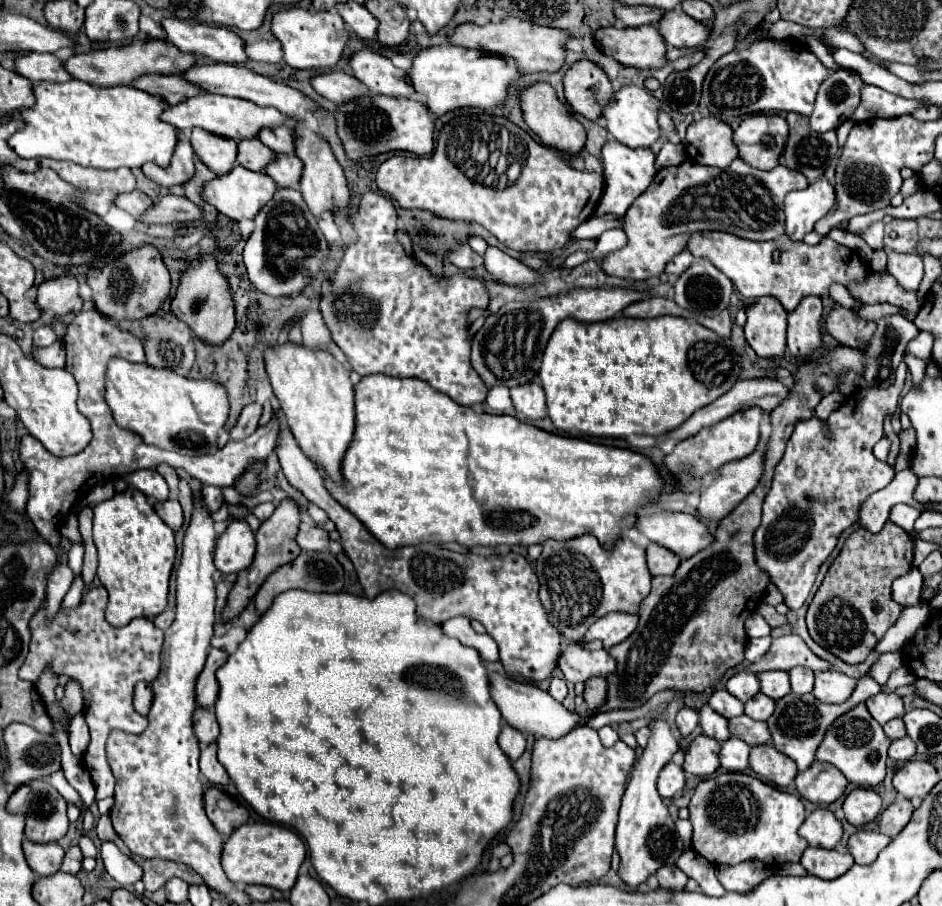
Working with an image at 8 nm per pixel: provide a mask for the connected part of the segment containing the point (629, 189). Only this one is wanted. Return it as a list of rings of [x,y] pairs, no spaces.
[[[607,141],[601,149],[601,157],[605,161],[603,173],[605,173],[605,191],[601,195],[601,201],[595,209],[595,217],[599,215],[625,215],[625,211],[629,209],[629,205],[649,187],[649,183],[653,181],[657,169],[655,169],[655,153],[649,147],[625,147],[617,141]]]

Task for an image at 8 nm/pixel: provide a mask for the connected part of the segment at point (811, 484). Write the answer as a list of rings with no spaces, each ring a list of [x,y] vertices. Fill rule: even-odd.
[[[901,361],[901,365],[897,367],[897,377],[891,387],[887,389],[861,387],[845,403],[841,403],[841,407],[835,409],[827,421],[833,435],[831,439],[825,437],[821,429],[821,421],[813,417],[809,421],[797,423],[787,443],[785,455],[775,469],[771,491],[765,497],[763,521],[753,533],[753,543],[755,543],[755,561],[759,569],[765,571],[769,575],[769,581],[783,593],[785,605],[789,609],[799,609],[809,597],[809,591],[819,573],[819,567],[835,549],[839,535],[857,521],[857,503],[861,503],[861,499],[885,487],[895,475],[895,471],[887,463],[879,461],[873,455],[873,445],[879,439],[883,439],[885,417],[889,415],[893,417],[897,411],[897,403],[905,383],[905,373],[907,373],[907,365]]]

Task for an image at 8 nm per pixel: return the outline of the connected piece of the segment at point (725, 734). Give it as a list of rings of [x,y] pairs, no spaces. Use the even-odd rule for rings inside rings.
[[[703,705],[699,711],[699,719],[701,719],[701,729],[705,735],[717,739],[717,741],[727,741],[731,737],[729,727],[727,727],[727,719],[717,715],[709,705]]]

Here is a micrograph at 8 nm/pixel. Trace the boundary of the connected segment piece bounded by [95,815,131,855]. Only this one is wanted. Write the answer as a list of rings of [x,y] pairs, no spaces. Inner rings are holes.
[[[101,815],[101,819],[97,821],[97,827],[95,827],[95,831],[97,831],[97,837],[101,839],[101,841],[113,841],[123,853],[127,853],[127,855],[131,855],[131,851],[127,849],[127,847],[123,847],[123,843],[121,843],[121,839],[117,839],[117,835],[115,835],[115,831],[113,831],[113,825],[111,825],[111,819],[109,819],[109,815]]]

